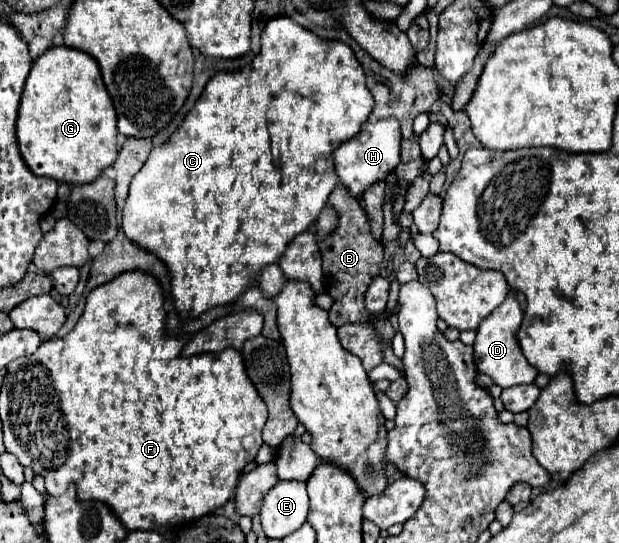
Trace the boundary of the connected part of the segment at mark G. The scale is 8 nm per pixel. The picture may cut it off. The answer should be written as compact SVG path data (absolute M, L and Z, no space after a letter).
M53 46L33 62L18 109L17 144L31 172L67 184L93 182L115 162L117 113L89 54Z

